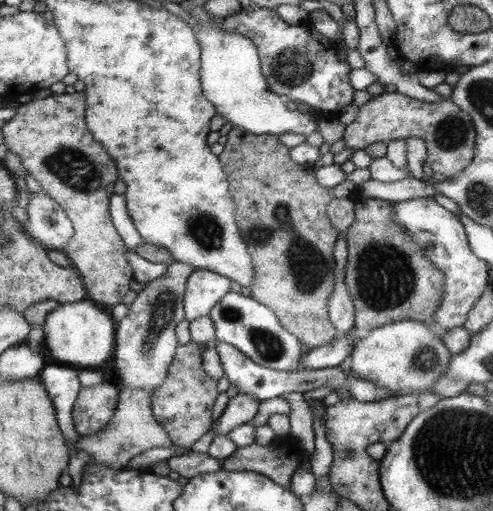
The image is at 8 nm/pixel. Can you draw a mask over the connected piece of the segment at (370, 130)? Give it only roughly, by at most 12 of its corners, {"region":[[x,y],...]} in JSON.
{"region":[[372,96],[345,147],[418,137],[424,169],[449,178],[475,157],[471,116],[449,97]]}

